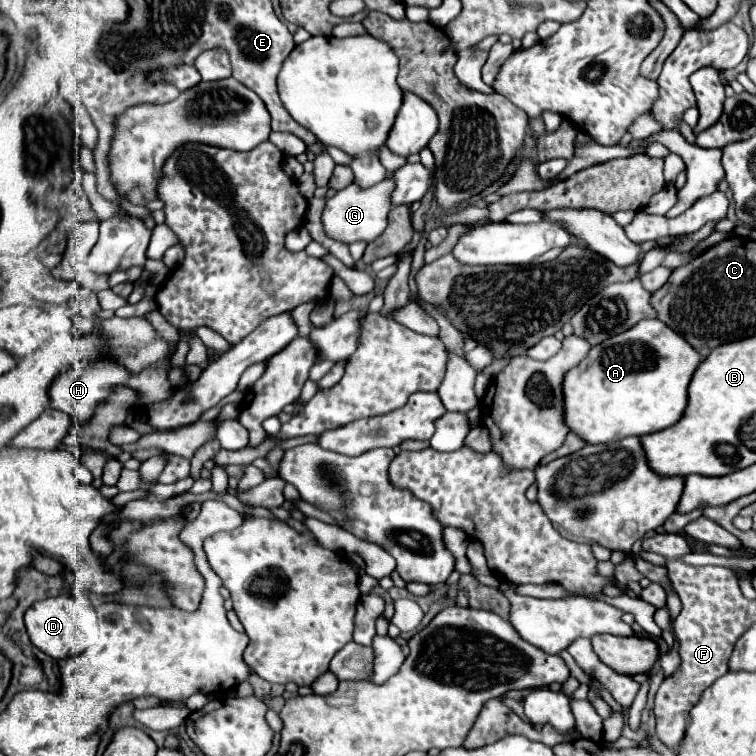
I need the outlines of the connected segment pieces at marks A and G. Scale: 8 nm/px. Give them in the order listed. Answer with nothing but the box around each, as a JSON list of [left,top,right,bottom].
[[565,320,701,444],[323,176,395,244]]

